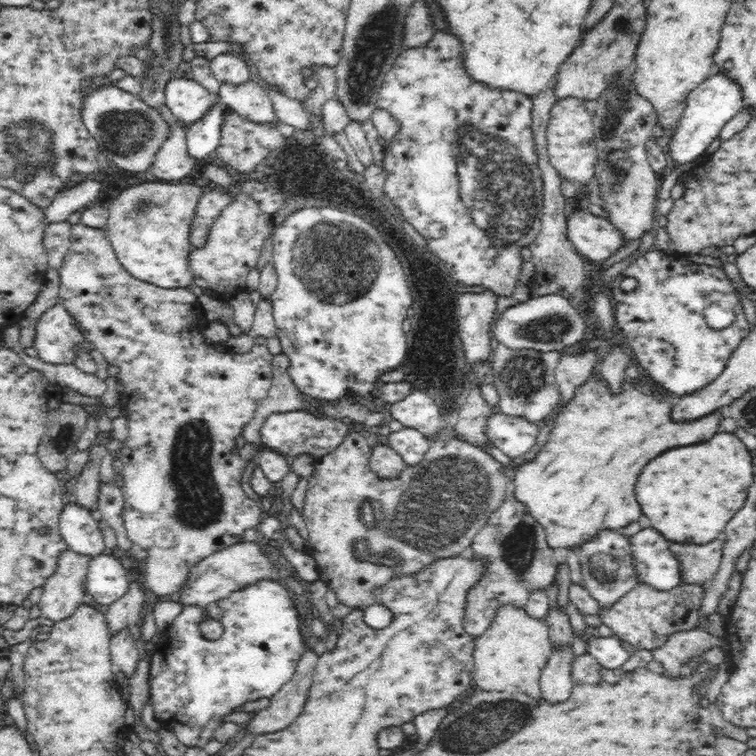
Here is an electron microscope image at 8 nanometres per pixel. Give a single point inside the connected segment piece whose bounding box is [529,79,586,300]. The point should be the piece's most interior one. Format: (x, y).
(559, 269)

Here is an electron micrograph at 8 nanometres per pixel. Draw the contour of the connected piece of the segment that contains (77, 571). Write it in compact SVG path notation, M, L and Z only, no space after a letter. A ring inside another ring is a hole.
M66 550L58 556L57 572L41 586L42 596L38 607L41 616L54 622L68 618L85 601L83 584L91 557Z

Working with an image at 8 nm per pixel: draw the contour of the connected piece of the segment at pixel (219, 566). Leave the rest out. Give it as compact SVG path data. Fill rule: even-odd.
M242 542L204 558L192 568L180 594L176 595L173 600L180 603L182 607L194 605L206 608L214 602L228 598L232 592L242 587L253 585L260 580L274 580L277 576L277 569L272 560L263 553L262 547L265 546L260 546L255 542Z

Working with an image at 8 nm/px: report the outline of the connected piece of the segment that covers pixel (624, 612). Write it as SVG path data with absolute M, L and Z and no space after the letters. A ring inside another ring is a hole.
M682 582L673 589L660 591L649 584L638 583L630 591L610 609L602 609L599 617L602 625L612 629L622 641L629 642L637 649L653 651L666 644L668 636L692 630L699 624L705 586Z

